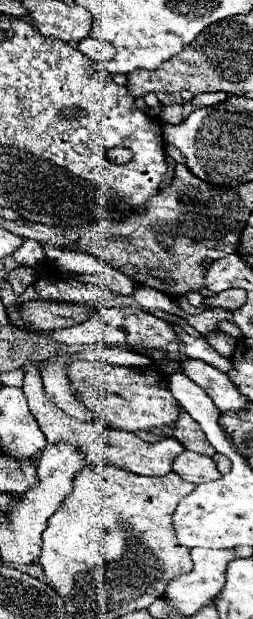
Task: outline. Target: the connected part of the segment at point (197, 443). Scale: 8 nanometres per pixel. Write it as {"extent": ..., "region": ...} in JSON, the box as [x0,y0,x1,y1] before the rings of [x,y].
{"extent":[173,409,215,457],"region":[[[181,409],[181,417],[177,419],[177,429],[173,437],[179,439],[189,451],[209,455],[209,457],[213,457],[215,453],[211,443],[205,439],[205,433],[201,433],[201,427],[193,419],[189,419],[189,413],[185,409]]]}

